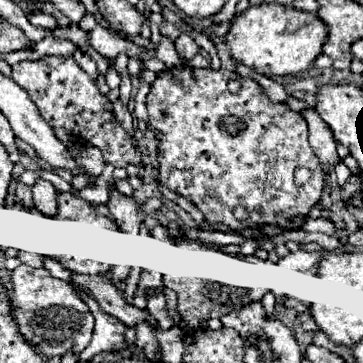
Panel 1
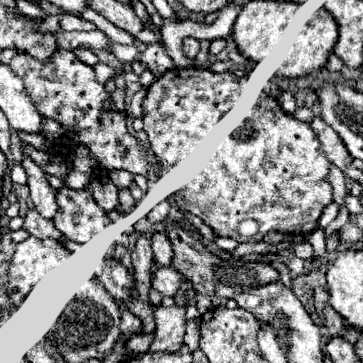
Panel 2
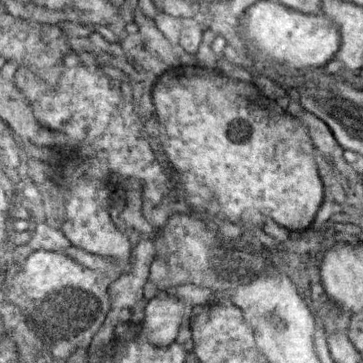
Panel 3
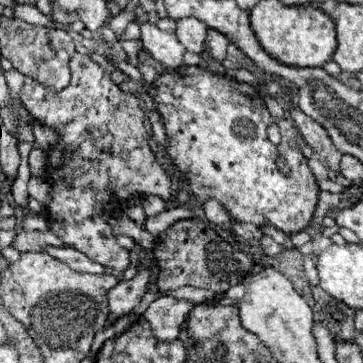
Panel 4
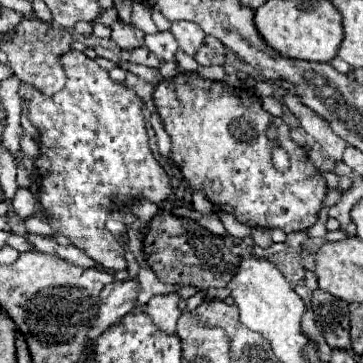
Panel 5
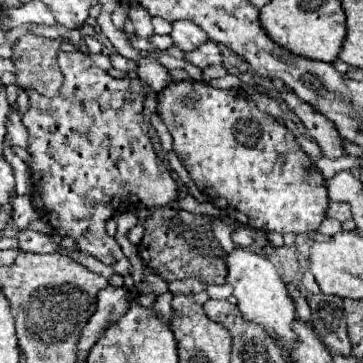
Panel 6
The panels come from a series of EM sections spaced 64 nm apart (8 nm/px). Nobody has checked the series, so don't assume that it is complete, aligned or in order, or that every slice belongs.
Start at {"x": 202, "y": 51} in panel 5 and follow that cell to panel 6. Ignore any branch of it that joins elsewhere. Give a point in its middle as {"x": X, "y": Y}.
{"x": 206, "y": 55}

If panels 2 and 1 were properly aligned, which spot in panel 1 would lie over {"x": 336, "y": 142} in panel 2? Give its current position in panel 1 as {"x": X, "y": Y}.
{"x": 321, "y": 128}

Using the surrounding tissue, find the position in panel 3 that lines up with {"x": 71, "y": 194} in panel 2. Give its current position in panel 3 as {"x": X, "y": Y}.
{"x": 81, "y": 204}

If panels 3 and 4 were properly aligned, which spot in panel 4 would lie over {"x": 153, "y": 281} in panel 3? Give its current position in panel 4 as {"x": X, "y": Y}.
{"x": 153, "y": 285}

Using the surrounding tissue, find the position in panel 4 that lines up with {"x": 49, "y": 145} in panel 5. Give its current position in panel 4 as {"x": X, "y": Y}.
{"x": 53, "y": 146}

